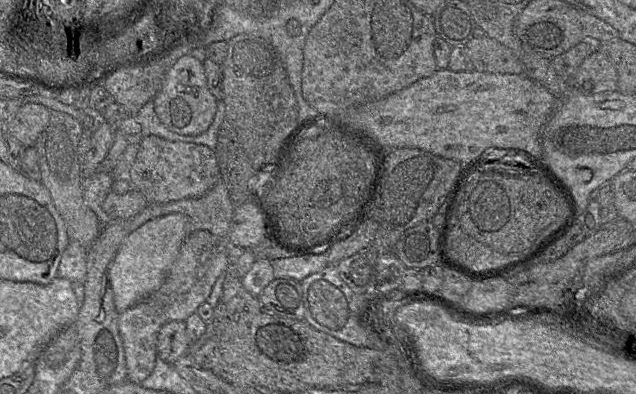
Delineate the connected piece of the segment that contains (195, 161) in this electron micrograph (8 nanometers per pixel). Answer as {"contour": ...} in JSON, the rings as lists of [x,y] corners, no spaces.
{"contour":[[[155,135],[142,138],[138,154],[128,173],[133,189],[138,189],[148,203],[166,203],[200,197],[221,180],[216,154],[205,145],[169,141]]]}

